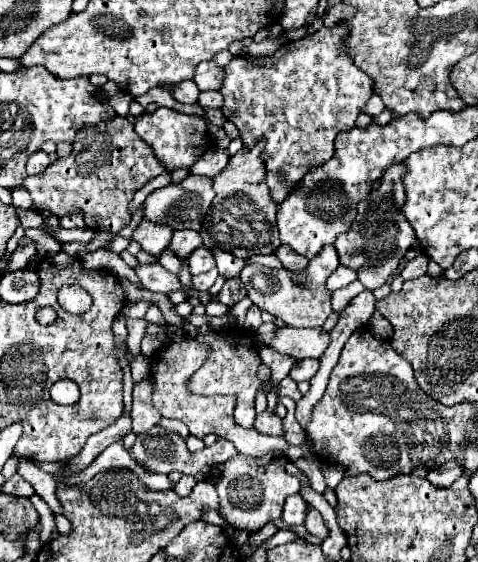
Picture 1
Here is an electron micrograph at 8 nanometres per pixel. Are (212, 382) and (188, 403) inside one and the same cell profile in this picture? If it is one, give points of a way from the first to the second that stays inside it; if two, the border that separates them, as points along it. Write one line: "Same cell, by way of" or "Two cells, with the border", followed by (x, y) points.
Two cells, with the border (204, 344), (209, 346), (208, 358), (190, 378), (189, 389), (194, 394), (200, 396), (233, 395), (233, 397), (236, 397), (235, 415)

